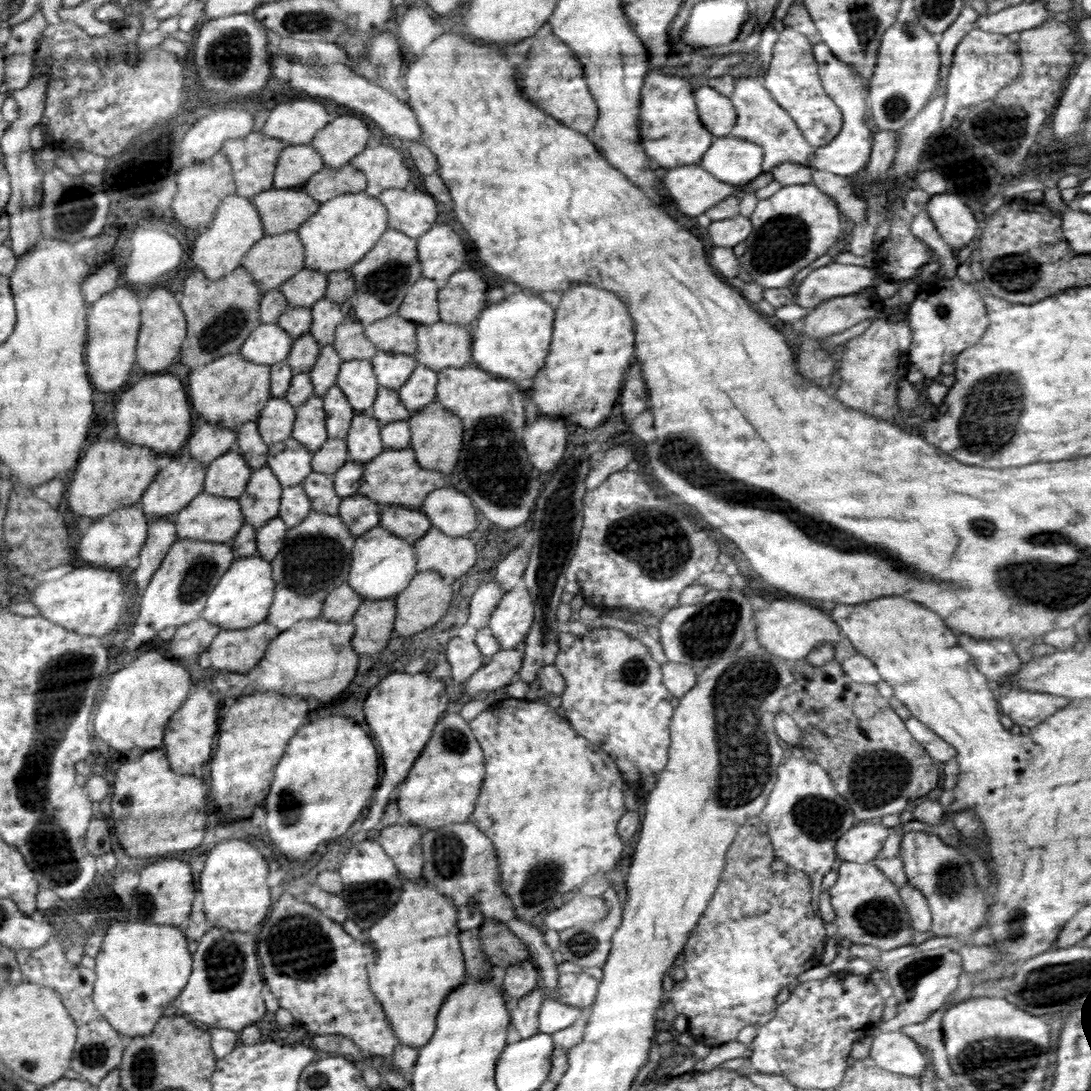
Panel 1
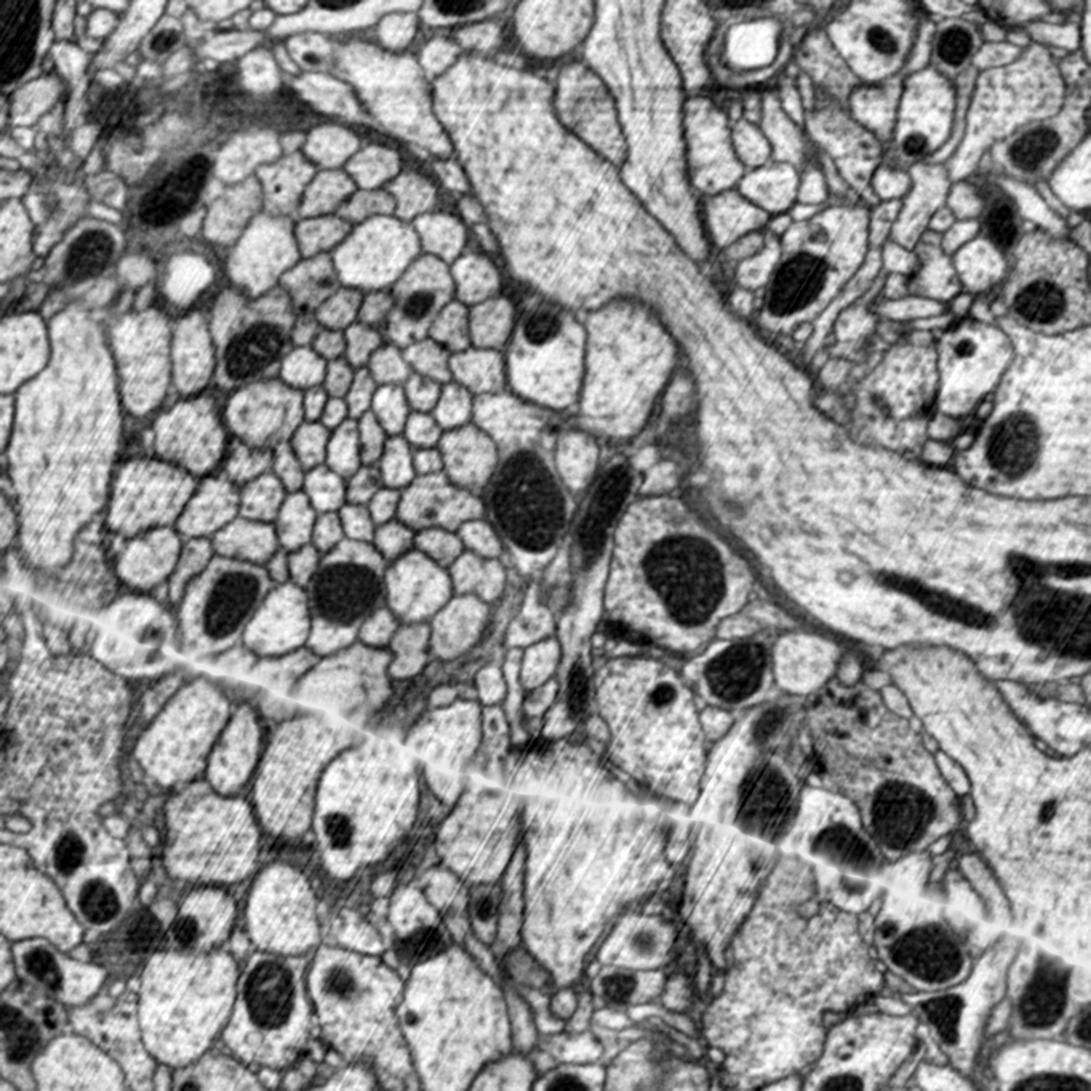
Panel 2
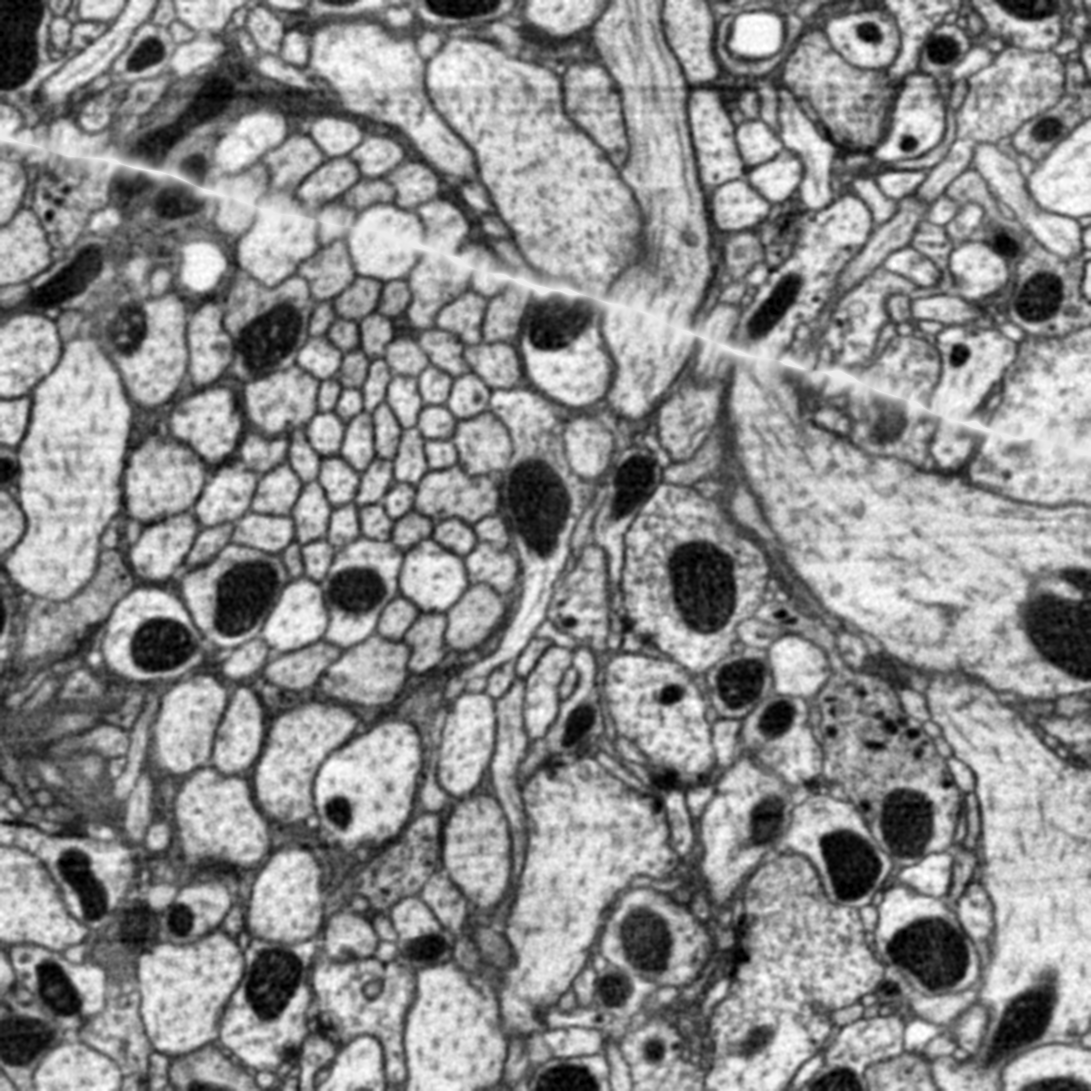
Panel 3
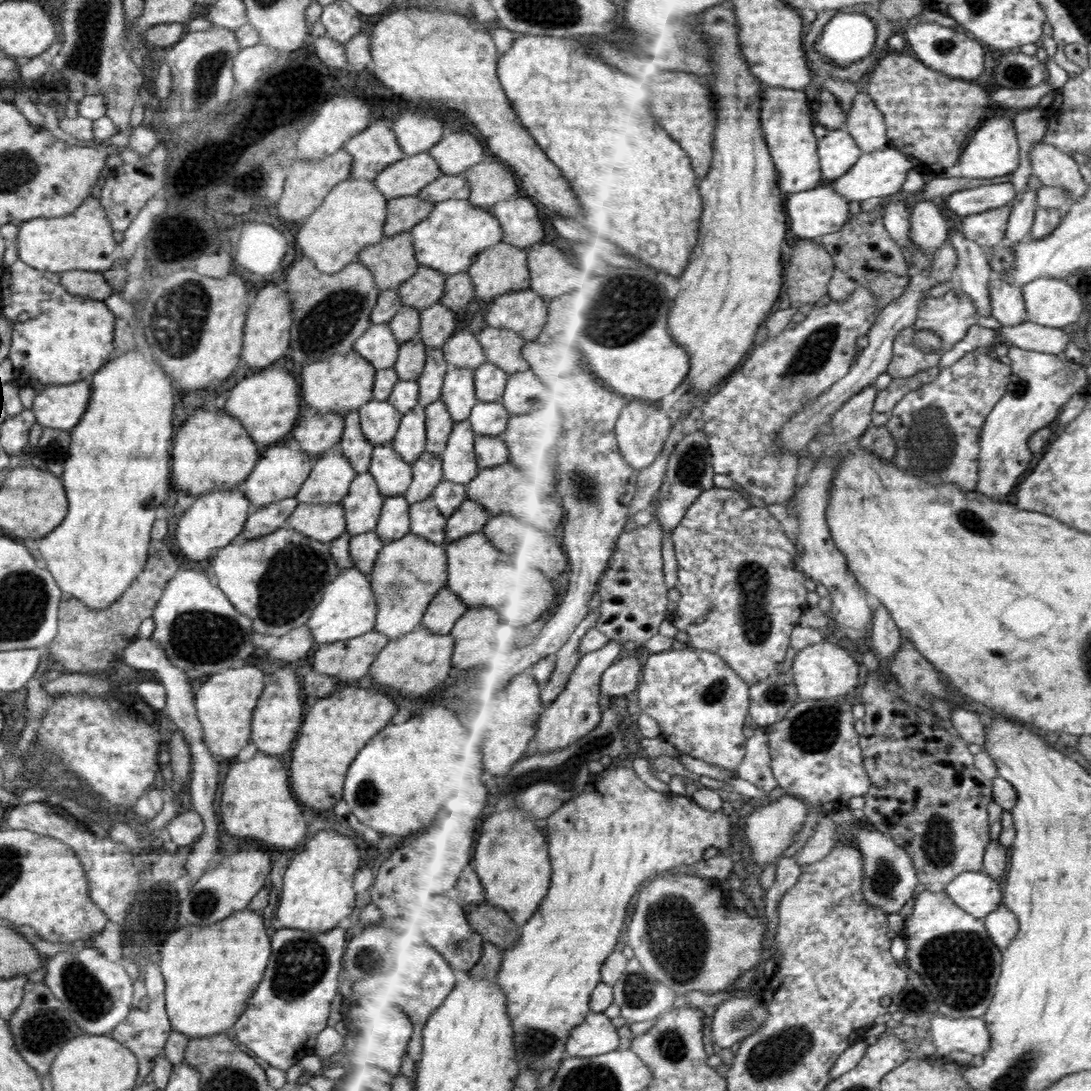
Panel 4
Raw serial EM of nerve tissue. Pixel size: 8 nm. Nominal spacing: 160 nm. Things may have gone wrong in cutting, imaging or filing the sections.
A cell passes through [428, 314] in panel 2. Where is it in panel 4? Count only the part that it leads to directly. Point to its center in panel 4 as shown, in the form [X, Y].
[503, 268]

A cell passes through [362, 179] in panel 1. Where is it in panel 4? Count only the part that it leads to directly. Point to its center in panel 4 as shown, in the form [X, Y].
[455, 187]

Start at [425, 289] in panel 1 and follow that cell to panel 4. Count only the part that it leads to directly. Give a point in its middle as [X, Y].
[525, 312]

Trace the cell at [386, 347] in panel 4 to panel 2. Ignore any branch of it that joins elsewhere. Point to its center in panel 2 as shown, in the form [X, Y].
[304, 368]

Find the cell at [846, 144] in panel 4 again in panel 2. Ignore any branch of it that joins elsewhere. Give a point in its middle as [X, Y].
[752, 147]

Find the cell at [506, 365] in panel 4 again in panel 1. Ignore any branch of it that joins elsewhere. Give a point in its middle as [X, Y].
[396, 334]

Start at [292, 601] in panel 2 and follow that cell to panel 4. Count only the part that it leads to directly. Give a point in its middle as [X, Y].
[349, 610]

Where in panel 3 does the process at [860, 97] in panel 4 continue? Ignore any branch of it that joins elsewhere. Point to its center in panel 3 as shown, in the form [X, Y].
[798, 130]

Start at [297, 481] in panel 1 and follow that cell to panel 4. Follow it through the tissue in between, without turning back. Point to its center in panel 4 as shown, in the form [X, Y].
[393, 475]

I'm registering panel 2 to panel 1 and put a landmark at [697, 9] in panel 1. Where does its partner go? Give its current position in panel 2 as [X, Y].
[725, 42]

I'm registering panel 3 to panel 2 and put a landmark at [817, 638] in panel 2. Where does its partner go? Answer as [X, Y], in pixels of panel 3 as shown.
[828, 642]

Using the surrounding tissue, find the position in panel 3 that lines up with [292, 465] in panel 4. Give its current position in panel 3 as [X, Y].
[244, 468]

